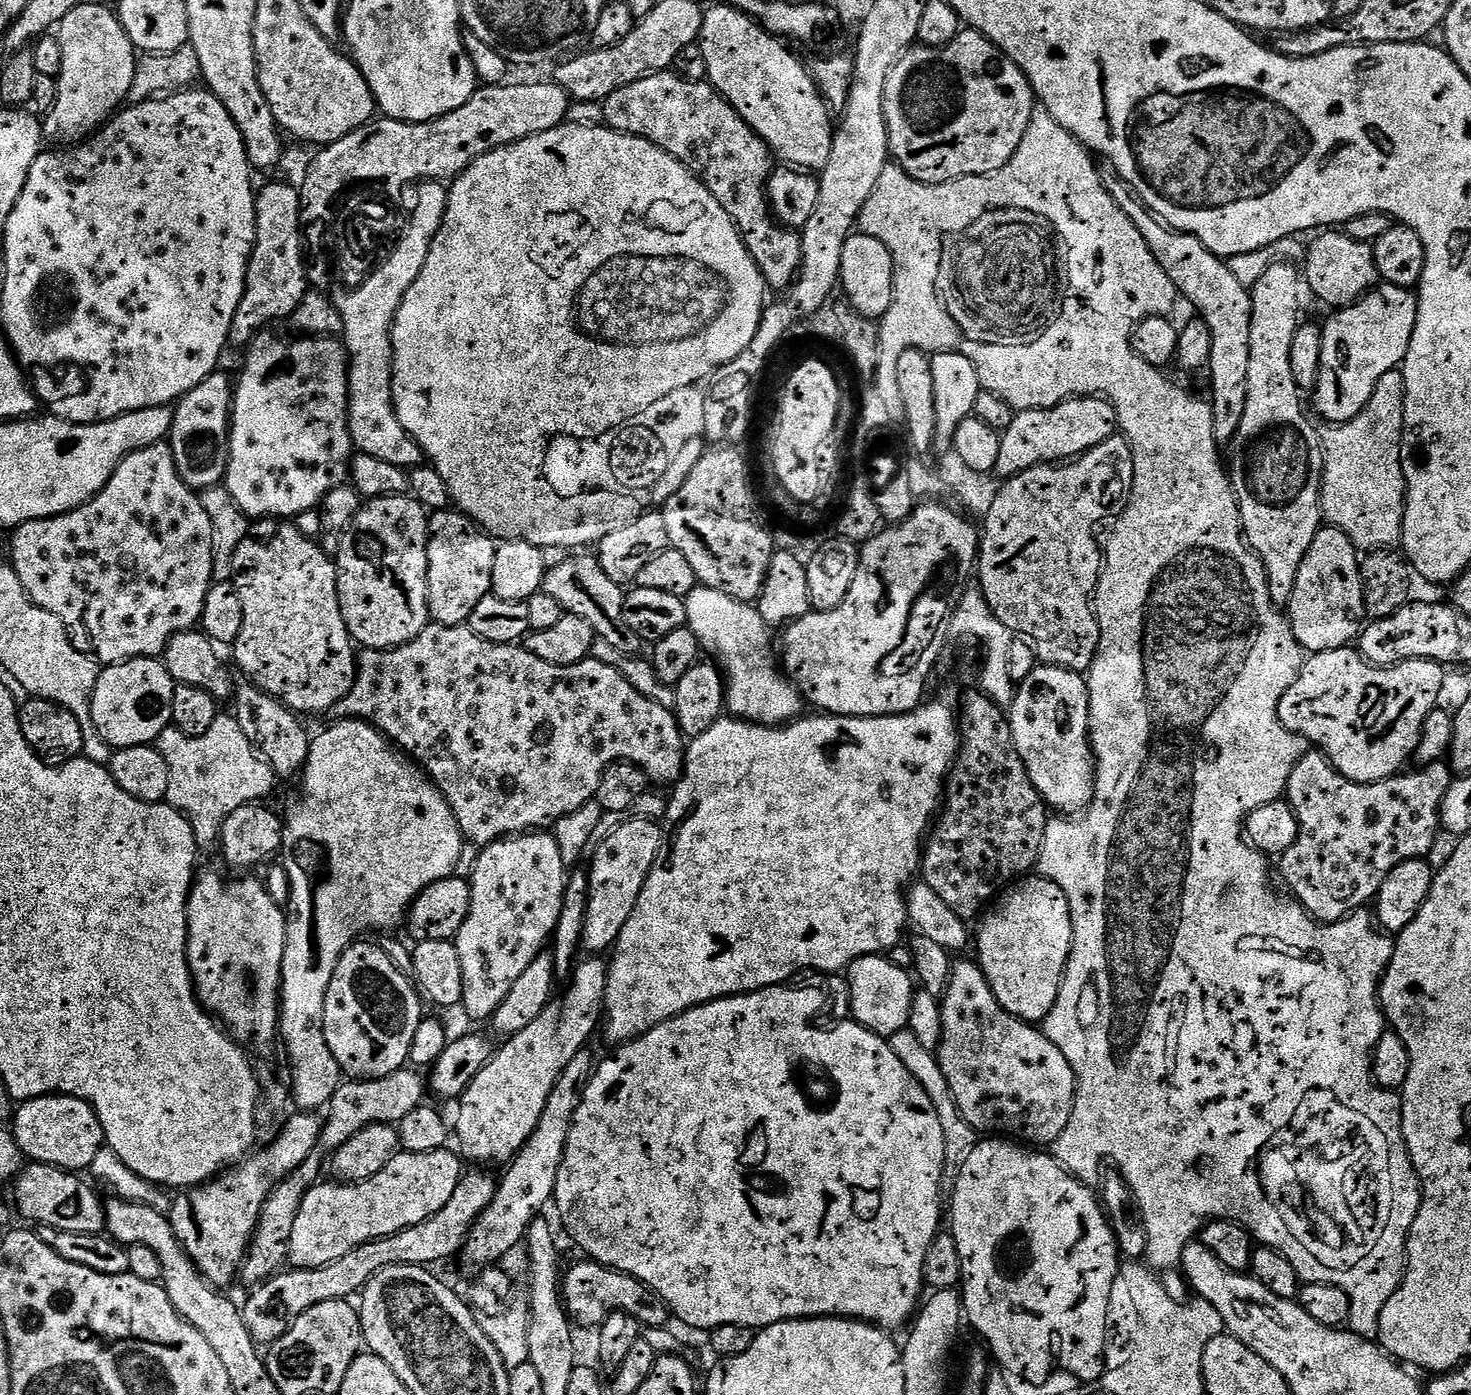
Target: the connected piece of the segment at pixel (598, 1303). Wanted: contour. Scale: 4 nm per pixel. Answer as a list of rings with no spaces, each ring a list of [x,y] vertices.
[[[587,1258],[581,1259],[581,1264],[576,1264],[572,1269],[567,1269],[562,1280],[562,1299],[568,1309],[568,1315],[577,1325],[593,1324],[599,1326],[604,1319],[615,1312],[625,1312],[635,1318],[644,1328],[668,1328],[670,1313],[668,1304],[652,1289],[638,1278],[628,1276],[625,1272],[615,1272],[613,1268],[606,1268],[603,1264],[595,1263]]]

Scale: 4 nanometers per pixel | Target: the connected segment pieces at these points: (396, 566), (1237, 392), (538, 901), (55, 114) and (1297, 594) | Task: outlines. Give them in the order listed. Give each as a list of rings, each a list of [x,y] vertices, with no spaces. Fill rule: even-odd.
[[[411,495],[369,500],[342,538],[336,561],[336,589],[346,630],[361,649],[397,648],[409,644],[430,623],[428,614],[428,517],[430,513]]]
[[[1110,162],[1099,165],[1102,186],[1118,202],[1122,214],[1138,226],[1138,234],[1146,241],[1146,246],[1154,258],[1166,270],[1166,274],[1176,283],[1179,295],[1184,296],[1197,308],[1199,319],[1210,326],[1210,358],[1207,375],[1212,375],[1212,417],[1216,420],[1216,438],[1220,442],[1230,442],[1235,438],[1238,426],[1242,426],[1242,414],[1246,414],[1246,373],[1250,371],[1250,326],[1252,325],[1252,293],[1238,282],[1228,260],[1216,256],[1198,238],[1189,232],[1177,232],[1169,224],[1158,219],[1140,200],[1138,193],[1130,187],[1114,170]]]
[[[548,830],[505,836],[503,840],[483,845],[479,852],[480,857],[470,875],[470,914],[466,914],[466,922],[462,922],[462,930],[458,930],[454,943],[458,962],[462,962],[462,1009],[470,1019],[488,1022],[498,1006],[502,1006],[506,994],[510,994],[514,982],[518,982],[518,977],[526,971],[526,966],[530,966],[552,940],[558,914],[562,914],[566,865],[562,862],[560,843]]]
[[[81,2],[77,8],[70,10],[70,14],[66,14],[66,18],[59,22],[58,39],[62,50],[60,75],[56,77],[58,98],[48,115],[43,117],[42,136],[52,146],[75,146],[107,124],[117,109],[127,101],[130,82],[134,82],[138,50],[120,24],[119,15],[113,9],[111,12],[104,4]]]
[[[1331,526],[1321,527],[1314,542],[1310,542],[1310,550],[1306,550],[1302,566],[1298,566],[1294,594],[1286,606],[1294,638],[1298,638],[1305,653],[1346,648],[1359,637],[1366,624],[1361,563],[1357,548],[1342,530]]]

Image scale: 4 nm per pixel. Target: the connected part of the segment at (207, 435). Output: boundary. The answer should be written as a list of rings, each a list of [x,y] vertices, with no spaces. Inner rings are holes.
[[[213,372],[201,384],[194,386],[194,390],[181,396],[172,414],[172,431],[166,443],[172,449],[182,482],[193,490],[217,487],[228,469],[228,430],[234,384],[222,372]]]

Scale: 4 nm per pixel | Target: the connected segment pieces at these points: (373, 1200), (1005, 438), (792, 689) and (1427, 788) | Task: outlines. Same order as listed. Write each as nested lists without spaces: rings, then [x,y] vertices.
[[[441,1150],[426,1154],[401,1151],[381,1172],[374,1174],[374,1178],[361,1184],[317,1183],[316,1187],[304,1196],[302,1206],[298,1210],[298,1219],[294,1221],[294,1234],[290,1234],[288,1251],[291,1267],[317,1268],[326,1266],[330,1262],[338,1262],[342,1254],[350,1254],[350,1250],[366,1242],[401,1232],[410,1226],[418,1226],[418,1222],[426,1222],[426,1218],[438,1214],[438,1210],[442,1210],[442,1206],[450,1202],[462,1175],[459,1158],[448,1151]]]
[[[1103,395],[1073,396],[1053,408],[1035,408],[1016,412],[1010,426],[1001,435],[1002,450],[998,450],[995,475],[1000,478],[1017,476],[1040,464],[1075,460],[1094,446],[1117,435],[1116,411]]]
[[[698,586],[684,600],[686,606],[686,627],[698,638],[701,649],[708,652],[713,661],[722,669],[726,677],[726,708],[733,717],[741,720],[751,720],[754,724],[771,724],[783,726],[799,717],[805,711],[806,701],[800,695],[796,685],[782,674],[778,663],[778,652],[772,649],[770,625],[762,618],[759,607],[751,603],[735,600],[713,588]]]
[[[1310,750],[1301,758],[1298,766],[1294,768],[1288,783],[1286,799],[1291,804],[1292,809],[1296,811],[1296,817],[1300,823],[1300,833],[1294,842],[1294,846],[1290,850],[1286,850],[1283,856],[1279,857],[1280,876],[1284,879],[1284,884],[1291,892],[1295,899],[1300,901],[1300,905],[1304,907],[1304,911],[1309,916],[1319,920],[1322,924],[1333,924],[1339,920],[1343,920],[1345,916],[1351,916],[1353,912],[1363,909],[1367,902],[1375,901],[1378,890],[1382,886],[1382,882],[1386,882],[1388,872],[1394,870],[1394,866],[1398,866],[1407,860],[1419,860],[1427,857],[1428,851],[1436,844],[1436,839],[1442,836],[1442,825],[1440,823],[1440,807],[1442,806],[1442,798],[1446,798],[1446,790],[1450,790],[1454,779],[1454,773],[1447,763],[1426,764],[1415,769],[1417,772],[1405,771],[1403,774],[1397,774],[1388,780],[1379,780],[1377,784],[1355,784],[1353,780],[1347,780],[1342,773],[1336,771],[1325,758],[1324,753],[1319,750]]]

